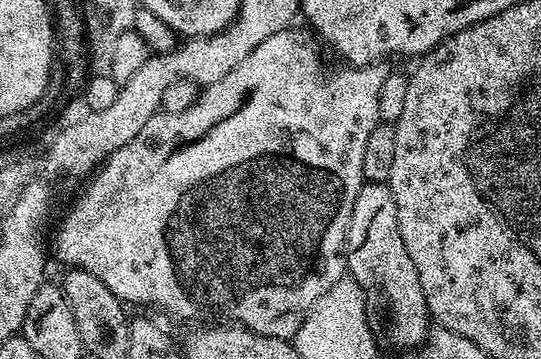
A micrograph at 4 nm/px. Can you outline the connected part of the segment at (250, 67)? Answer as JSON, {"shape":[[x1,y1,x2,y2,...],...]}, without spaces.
{"shape":[[289,28,282,32,274,32,274,36,262,40,262,44,258,44,258,48,254,48,254,52,250,52,250,56,246,56,246,60,242,60,242,64,238,64,238,68,234,68,234,72,226,72,226,76,222,76,222,80,203,87,199,91,196,102,190,104,190,108,186,108,186,112,158,112,154,116,150,116,150,120,146,120,142,132,138,132,138,136,134,136,134,140,130,140,130,144,122,144,122,148,118,148,118,152,114,152,104,159,95,173,83,183,83,186,85,185,84,191,77,196,76,203,65,212,60,227,57,230,55,227,54,233,51,235,51,257,53,254,58,261,65,262,65,267,79,268,98,276,98,280,102,280,102,284,106,284,106,288,110,288,110,292,114,292,114,296,125,304,149,302,150,305,157,306,158,309,165,310,166,313,173,314,176,318,185,318,186,321,192,322,188,324,208,324,215,320,220,324,245,326,246,329,253,330,255,334,261,334,267,338,295,339,298,328,306,320,308,309,323,294,330,292,330,288,334,288,334,284,338,284,341,278,345,277,346,243,348,241,348,229,350,228,350,216,354,212,354,200,358,200,360,187,365,183,364,173,362,172,364,149,366,149,366,140,370,140,370,132,374,132,374,128,381,125,380,113,378,112,378,92,382,92,382,84,390,72,389,67,384,67,387,66,384,64,370,66,345,65,344,70,324,70,324,62,320,59,322,46,317,35,308,28,303,28,304,30,296,29]]}

